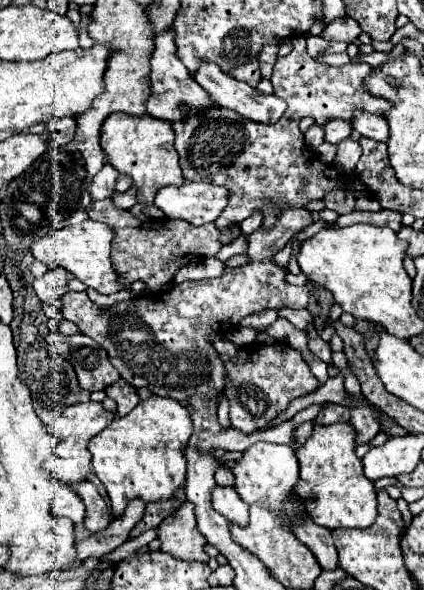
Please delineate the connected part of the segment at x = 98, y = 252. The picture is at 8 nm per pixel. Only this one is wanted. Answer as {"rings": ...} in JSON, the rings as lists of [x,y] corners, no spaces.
{"rings":[[[83,221],[79,225],[67,225],[63,229],[57,229],[55,233],[49,233],[47,237],[35,239],[31,243],[31,255],[35,261],[45,263],[49,269],[61,267],[73,273],[79,281],[89,285],[91,289],[109,295],[119,289],[119,281],[115,275],[115,269],[111,267],[111,241],[113,241],[113,231],[105,223],[95,223],[95,221]]]}

